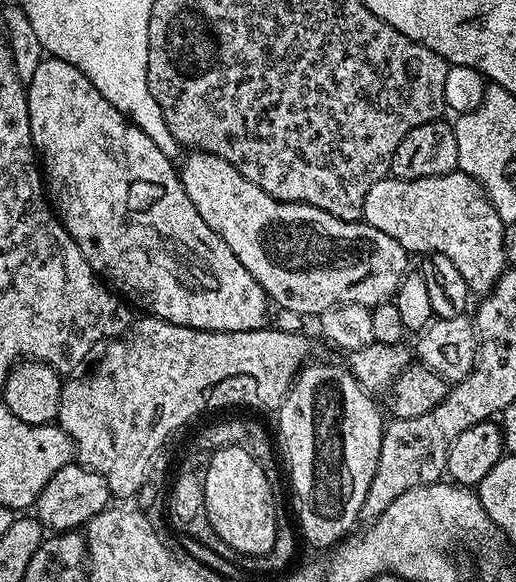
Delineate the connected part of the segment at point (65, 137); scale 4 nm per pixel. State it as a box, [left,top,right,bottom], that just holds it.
[26,59,268,332]

